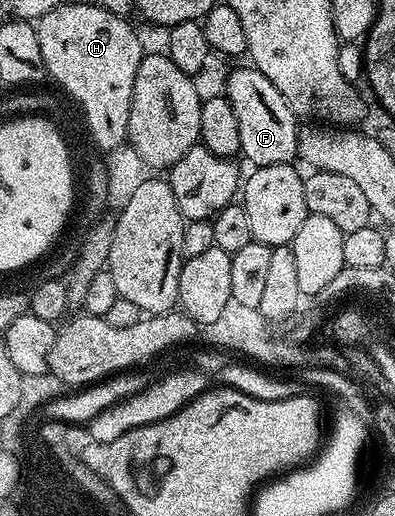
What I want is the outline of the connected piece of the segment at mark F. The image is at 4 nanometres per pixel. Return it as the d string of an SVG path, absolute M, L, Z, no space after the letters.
M252 67L233 69L225 81L223 95L231 103L235 119L239 119L240 156L246 157L250 166L287 165L298 156L299 119L291 111L287 99L279 95L279 87L275 87L267 75Z

